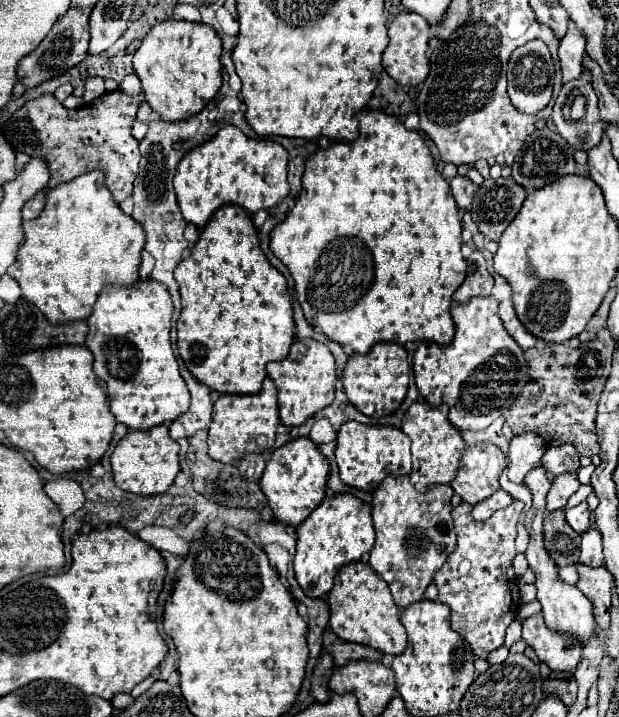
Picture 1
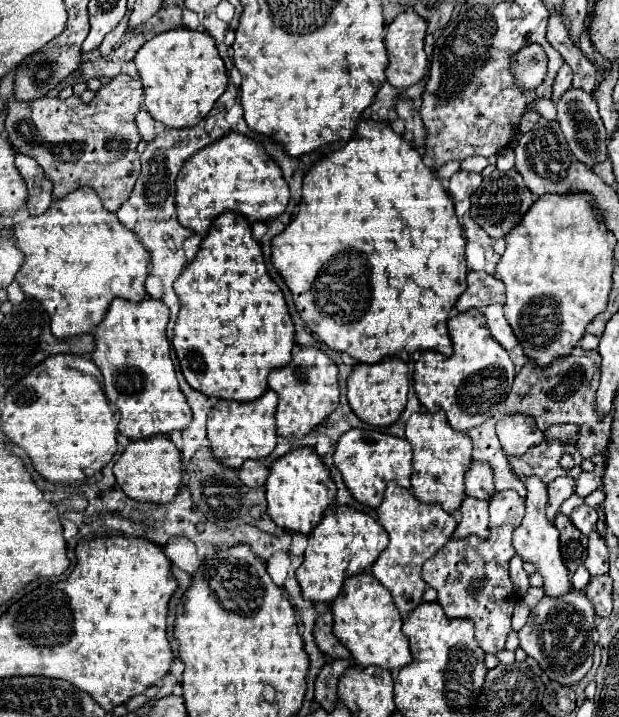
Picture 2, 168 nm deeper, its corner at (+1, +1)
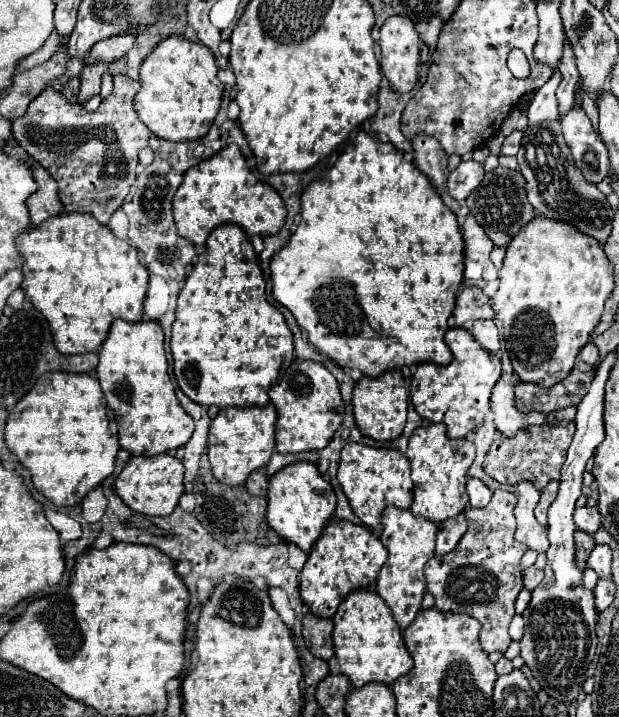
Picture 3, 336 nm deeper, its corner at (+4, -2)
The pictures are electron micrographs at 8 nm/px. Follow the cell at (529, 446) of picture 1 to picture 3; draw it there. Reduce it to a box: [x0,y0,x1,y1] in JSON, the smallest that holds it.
[490,350,546,436]

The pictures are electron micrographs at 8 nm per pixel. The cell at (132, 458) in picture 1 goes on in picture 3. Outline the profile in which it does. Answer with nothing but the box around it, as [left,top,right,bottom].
[116,454,184,516]

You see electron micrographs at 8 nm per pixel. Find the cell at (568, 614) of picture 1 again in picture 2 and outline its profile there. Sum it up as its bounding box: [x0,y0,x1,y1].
[513,475,571,599]

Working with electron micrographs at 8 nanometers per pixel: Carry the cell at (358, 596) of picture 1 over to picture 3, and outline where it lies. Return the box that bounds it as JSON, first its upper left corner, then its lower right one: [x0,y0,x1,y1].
[334,590,412,688]

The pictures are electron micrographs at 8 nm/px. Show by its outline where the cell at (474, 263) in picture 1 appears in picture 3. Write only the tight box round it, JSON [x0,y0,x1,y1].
[454,288,494,328]

